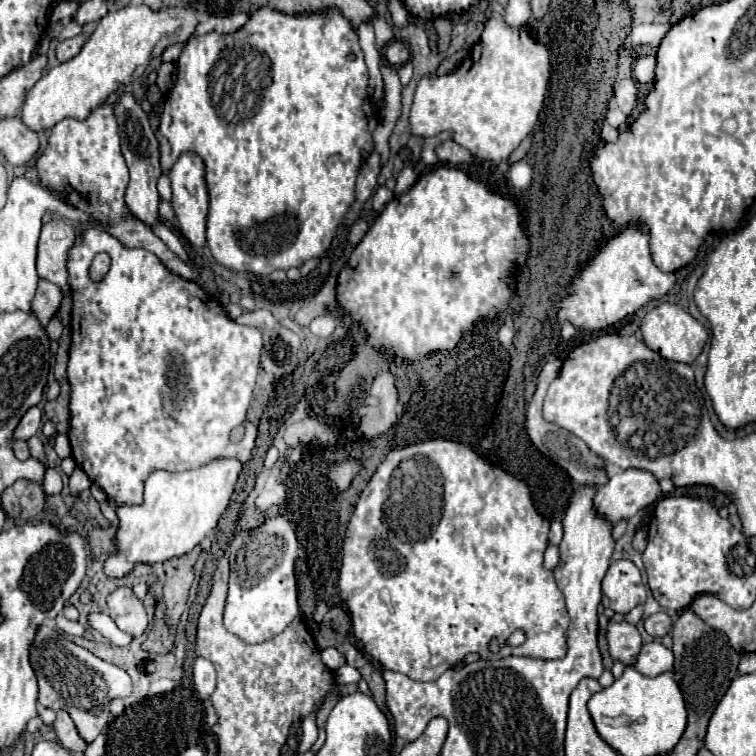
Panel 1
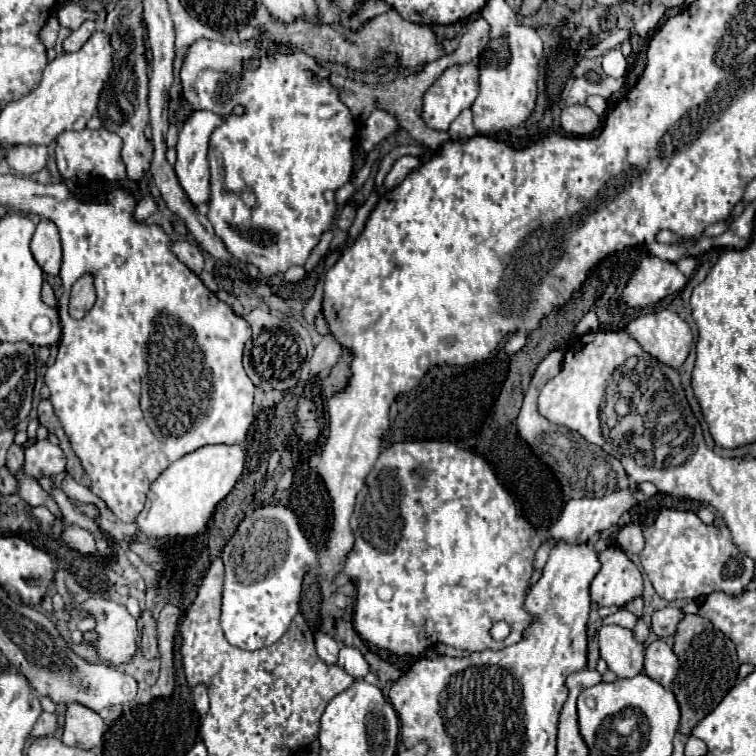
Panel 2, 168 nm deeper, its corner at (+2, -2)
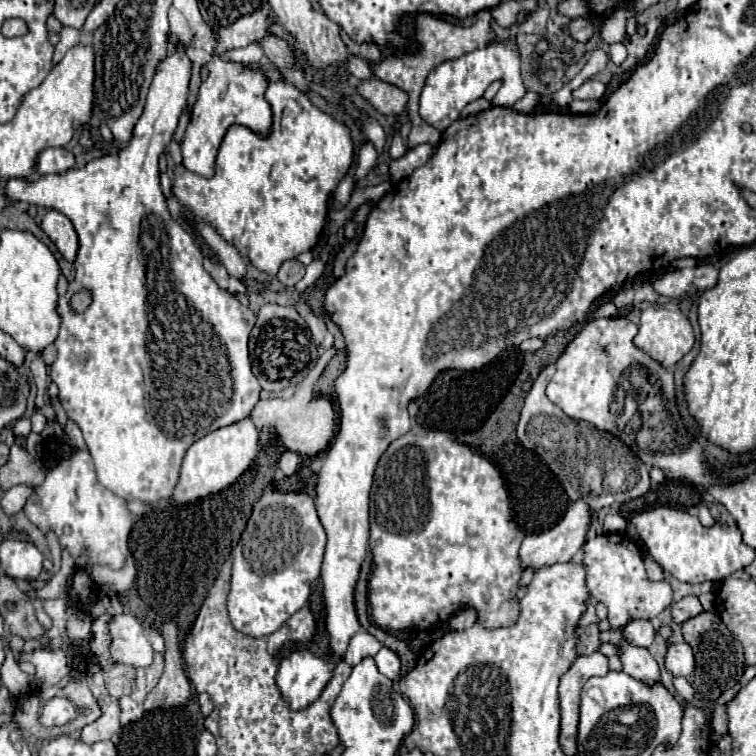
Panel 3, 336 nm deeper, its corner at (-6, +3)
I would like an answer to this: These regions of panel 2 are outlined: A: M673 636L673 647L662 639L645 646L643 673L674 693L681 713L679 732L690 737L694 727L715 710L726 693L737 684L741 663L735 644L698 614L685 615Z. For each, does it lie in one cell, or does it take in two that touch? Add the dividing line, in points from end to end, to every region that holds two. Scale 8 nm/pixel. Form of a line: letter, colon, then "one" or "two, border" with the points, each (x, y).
A: two, border (673, 647), (673, 653), (678, 661), (678, 669), (670, 687)

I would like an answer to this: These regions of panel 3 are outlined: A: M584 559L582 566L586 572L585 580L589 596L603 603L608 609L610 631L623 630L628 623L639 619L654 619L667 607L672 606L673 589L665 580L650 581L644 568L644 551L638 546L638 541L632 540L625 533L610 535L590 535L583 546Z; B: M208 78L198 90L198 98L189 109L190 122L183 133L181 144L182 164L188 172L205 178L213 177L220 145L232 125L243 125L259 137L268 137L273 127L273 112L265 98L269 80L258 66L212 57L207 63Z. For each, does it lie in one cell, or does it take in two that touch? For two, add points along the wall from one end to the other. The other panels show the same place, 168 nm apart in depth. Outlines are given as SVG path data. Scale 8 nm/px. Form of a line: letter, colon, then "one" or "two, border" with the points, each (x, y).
A: one
B: one

